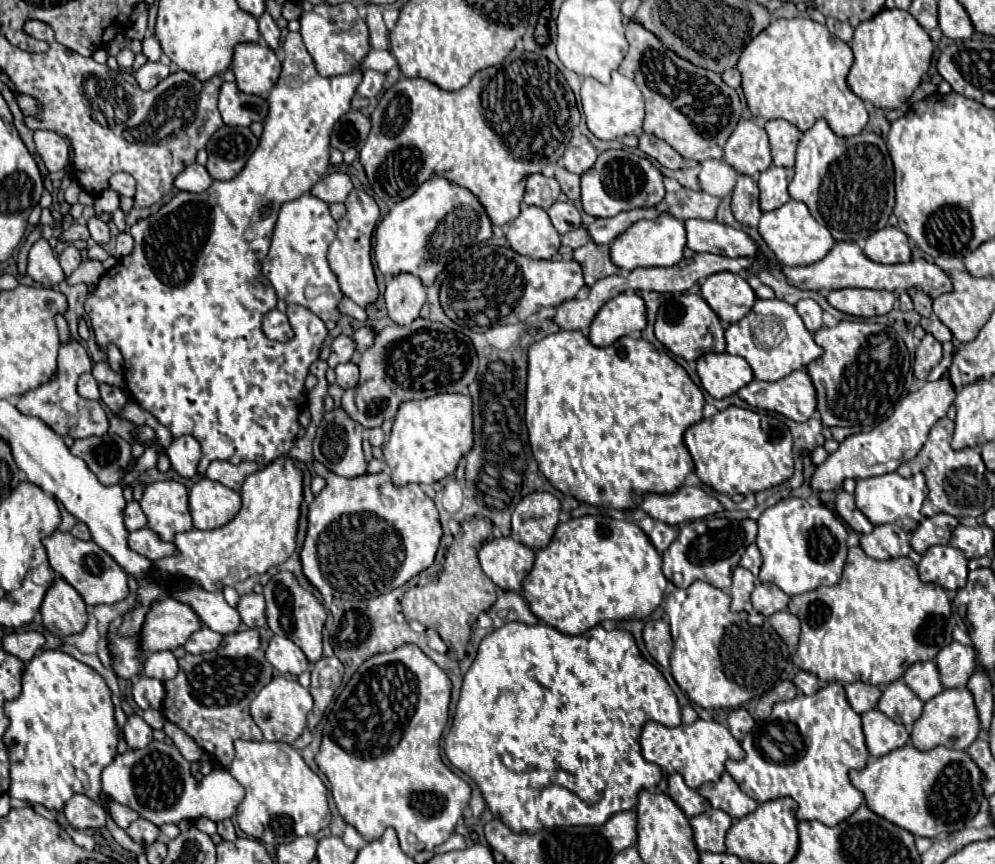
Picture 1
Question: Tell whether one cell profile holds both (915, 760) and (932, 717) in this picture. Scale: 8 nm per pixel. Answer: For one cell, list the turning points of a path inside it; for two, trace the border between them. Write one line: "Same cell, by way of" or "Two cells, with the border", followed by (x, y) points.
Two cells, with the border (910, 743), (912, 744), (912, 746), (915, 746), (917, 749), (920, 749), (921, 751), (936, 749), (939, 745), (948, 746), (949, 749), (966, 750)

